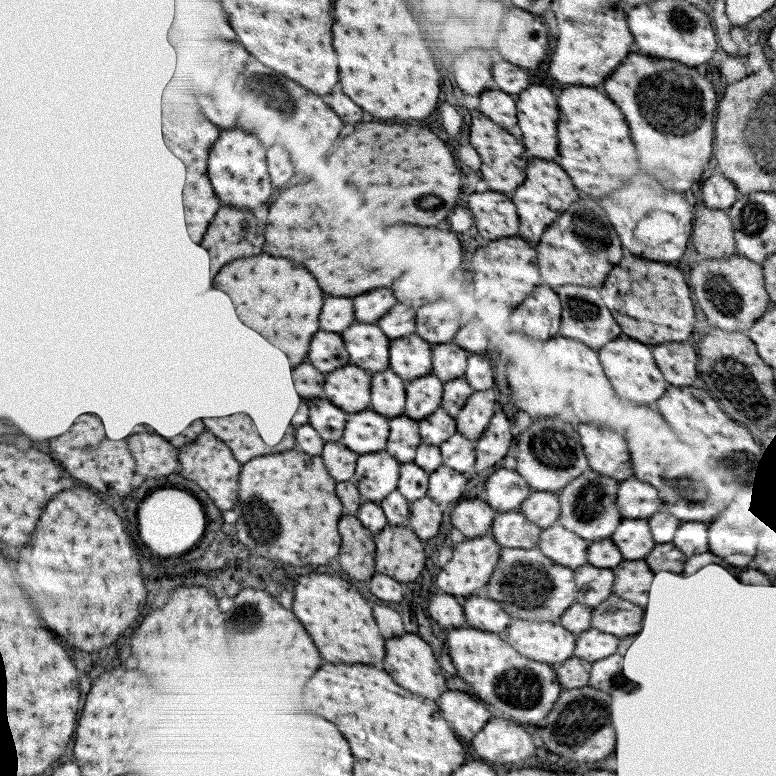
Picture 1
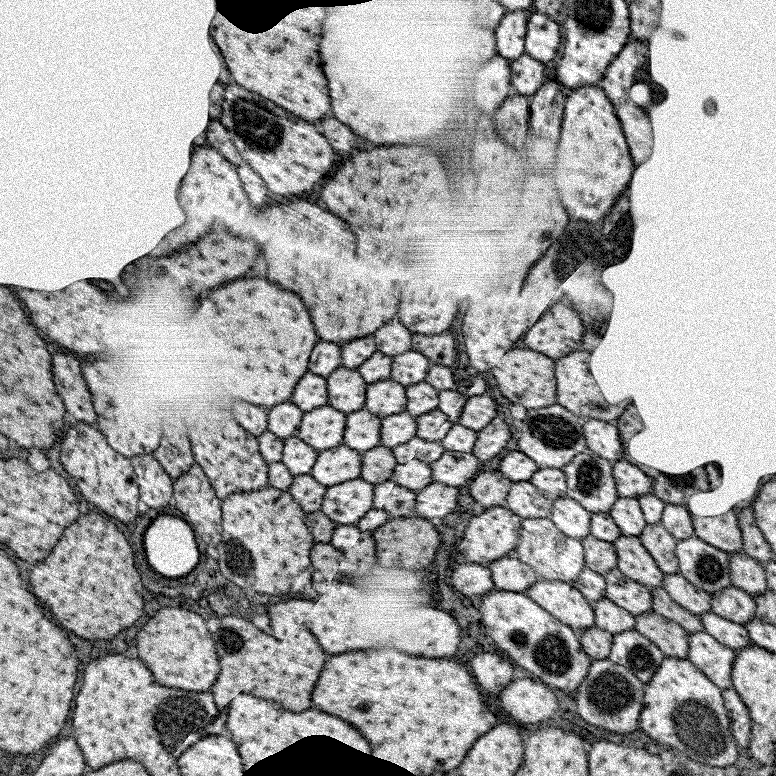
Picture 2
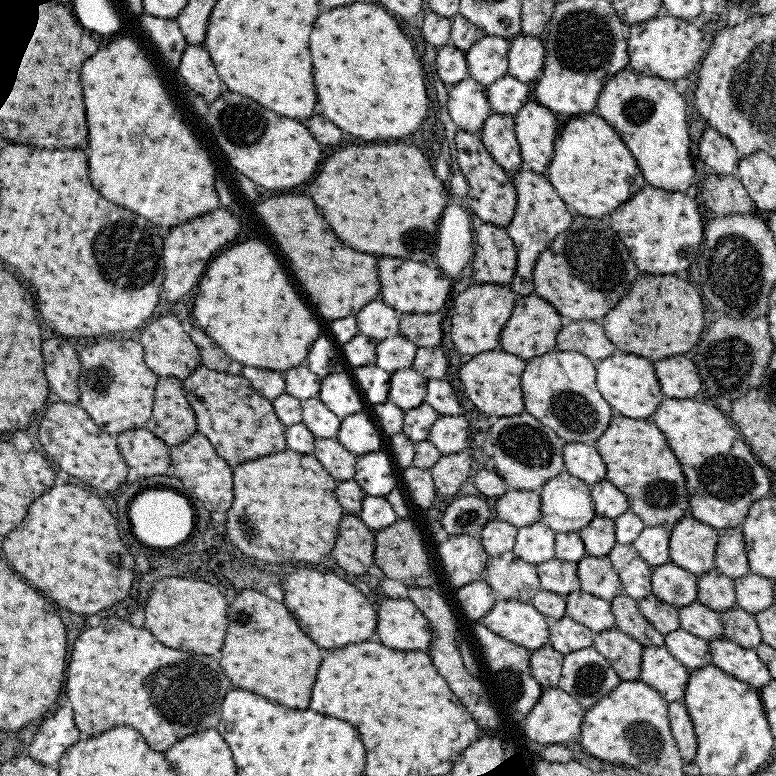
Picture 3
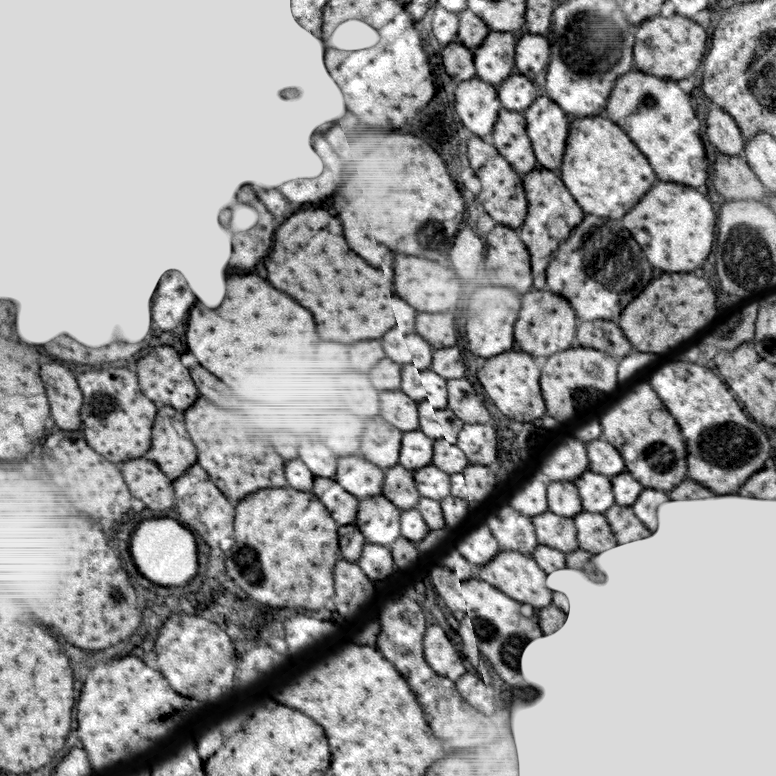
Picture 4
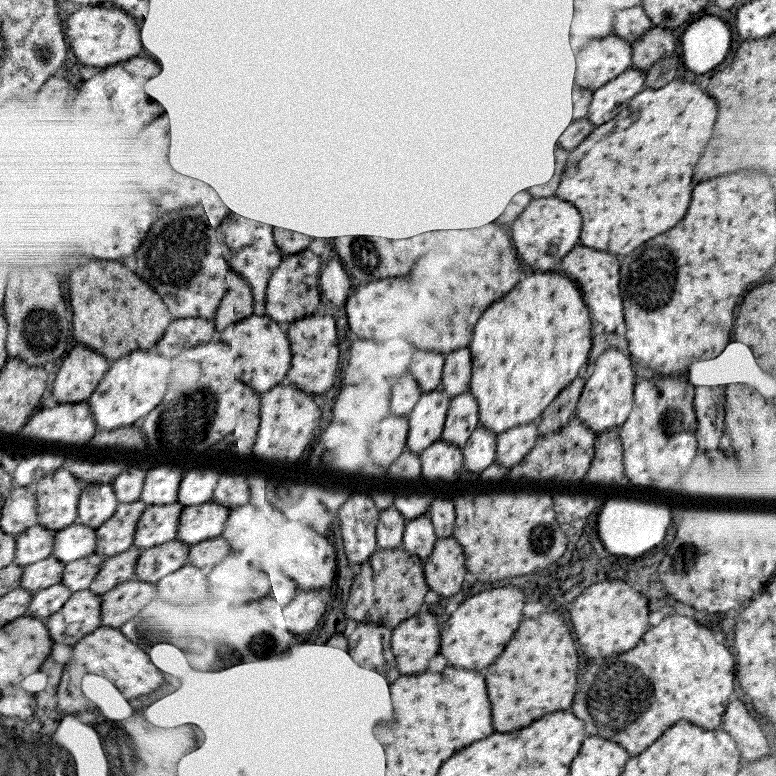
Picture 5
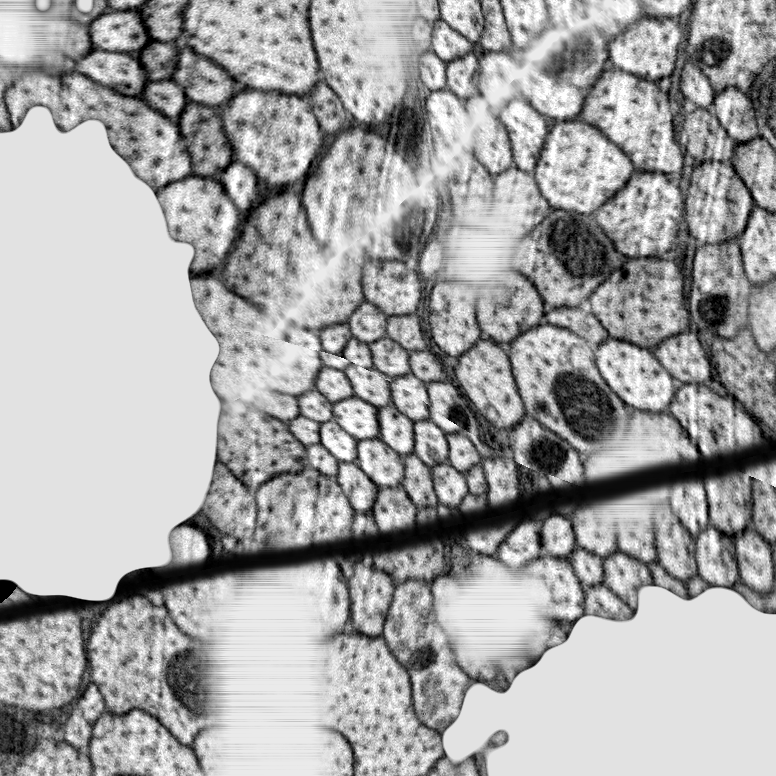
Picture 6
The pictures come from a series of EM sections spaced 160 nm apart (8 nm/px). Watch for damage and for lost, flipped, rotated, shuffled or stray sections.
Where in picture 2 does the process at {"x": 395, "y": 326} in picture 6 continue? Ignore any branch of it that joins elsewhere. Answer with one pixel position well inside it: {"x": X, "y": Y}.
{"x": 439, "y": 349}

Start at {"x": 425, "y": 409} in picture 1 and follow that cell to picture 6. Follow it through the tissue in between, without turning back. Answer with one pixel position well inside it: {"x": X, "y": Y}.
{"x": 430, "y": 442}

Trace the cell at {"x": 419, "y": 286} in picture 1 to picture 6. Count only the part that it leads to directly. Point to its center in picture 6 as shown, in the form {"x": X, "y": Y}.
{"x": 366, "y": 324}

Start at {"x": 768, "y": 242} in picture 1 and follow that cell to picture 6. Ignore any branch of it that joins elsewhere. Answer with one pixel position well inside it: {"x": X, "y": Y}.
{"x": 733, "y": 109}

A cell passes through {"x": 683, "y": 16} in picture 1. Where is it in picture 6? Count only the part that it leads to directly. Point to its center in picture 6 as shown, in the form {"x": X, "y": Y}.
{"x": 650, "y": 47}

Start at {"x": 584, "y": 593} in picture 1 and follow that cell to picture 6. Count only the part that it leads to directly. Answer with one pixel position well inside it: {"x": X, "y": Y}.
{"x": 593, "y": 531}

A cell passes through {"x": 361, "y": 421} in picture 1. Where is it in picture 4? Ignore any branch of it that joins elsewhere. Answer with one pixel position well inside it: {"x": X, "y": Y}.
{"x": 356, "y": 477}

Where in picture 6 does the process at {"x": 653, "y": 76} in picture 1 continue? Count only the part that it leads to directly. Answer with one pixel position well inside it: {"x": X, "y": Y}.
{"x": 630, "y": 111}

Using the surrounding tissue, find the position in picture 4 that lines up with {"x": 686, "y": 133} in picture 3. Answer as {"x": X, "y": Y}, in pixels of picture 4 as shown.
{"x": 698, "y": 127}

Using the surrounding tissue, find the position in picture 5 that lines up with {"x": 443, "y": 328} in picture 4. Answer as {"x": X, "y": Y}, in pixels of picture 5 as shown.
{"x": 355, "y": 357}

